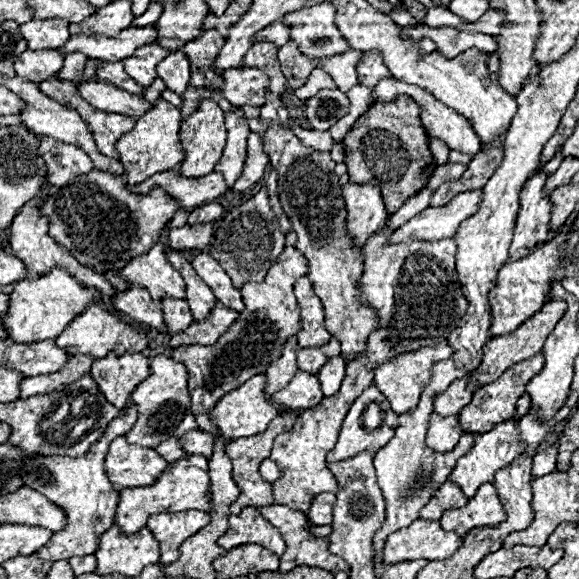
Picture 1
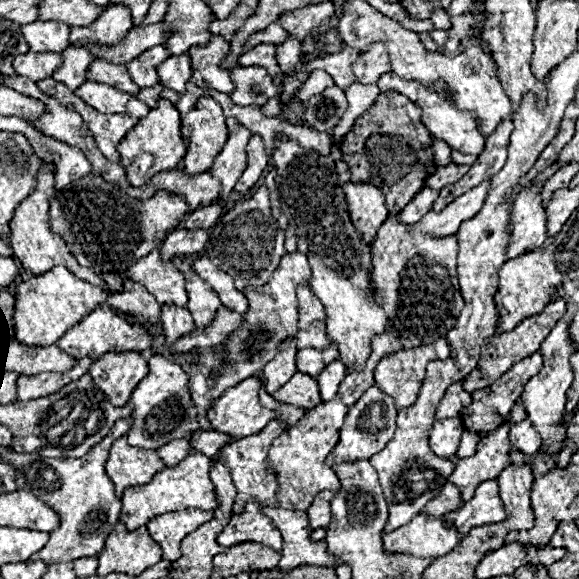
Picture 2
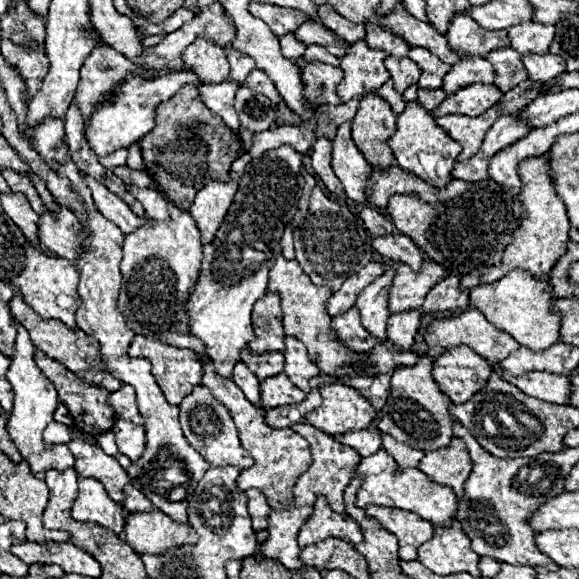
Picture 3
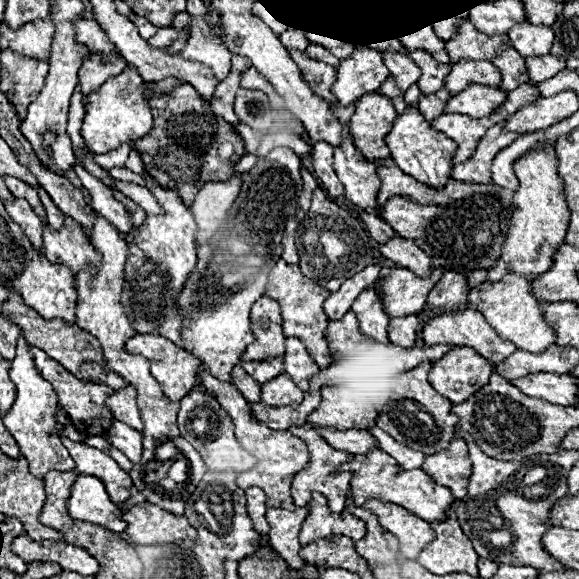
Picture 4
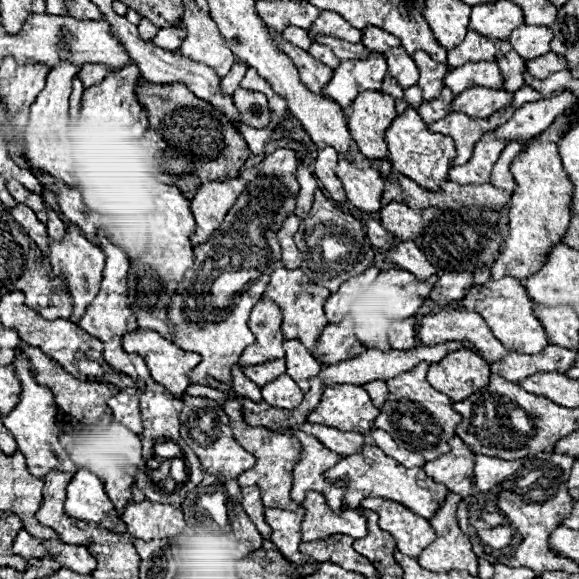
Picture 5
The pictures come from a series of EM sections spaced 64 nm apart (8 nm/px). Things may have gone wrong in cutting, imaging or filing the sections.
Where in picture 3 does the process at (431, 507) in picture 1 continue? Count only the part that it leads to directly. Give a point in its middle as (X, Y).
(136, 501)

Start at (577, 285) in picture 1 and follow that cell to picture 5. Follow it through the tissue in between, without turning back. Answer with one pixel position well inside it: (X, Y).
(1, 344)

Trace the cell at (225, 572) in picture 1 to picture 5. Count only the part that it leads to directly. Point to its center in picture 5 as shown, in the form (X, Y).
(338, 549)

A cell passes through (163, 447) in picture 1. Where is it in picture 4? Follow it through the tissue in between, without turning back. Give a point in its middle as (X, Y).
(409, 459)

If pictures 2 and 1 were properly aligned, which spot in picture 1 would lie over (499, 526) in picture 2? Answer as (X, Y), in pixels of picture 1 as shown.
(499, 526)

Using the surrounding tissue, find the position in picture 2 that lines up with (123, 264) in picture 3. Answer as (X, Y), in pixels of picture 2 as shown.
(455, 264)

